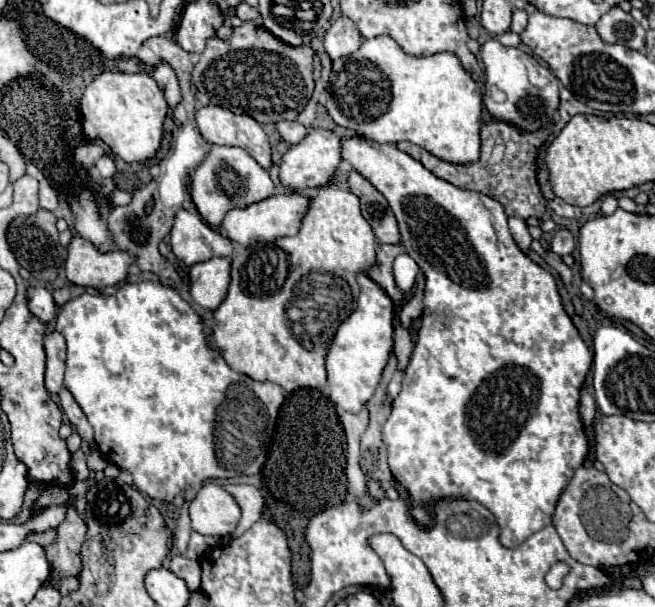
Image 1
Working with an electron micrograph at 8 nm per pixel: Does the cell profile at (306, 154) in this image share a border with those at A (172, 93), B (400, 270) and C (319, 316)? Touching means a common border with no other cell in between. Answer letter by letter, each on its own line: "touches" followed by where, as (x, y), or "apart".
A: apart
B: apart
C: touches (321, 186)

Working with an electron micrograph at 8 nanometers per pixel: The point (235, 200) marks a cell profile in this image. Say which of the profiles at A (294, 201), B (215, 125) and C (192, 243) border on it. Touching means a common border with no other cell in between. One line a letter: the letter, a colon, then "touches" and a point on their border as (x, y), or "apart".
A: touches (244, 207)
B: touches (245, 151)
C: touches (205, 220)

